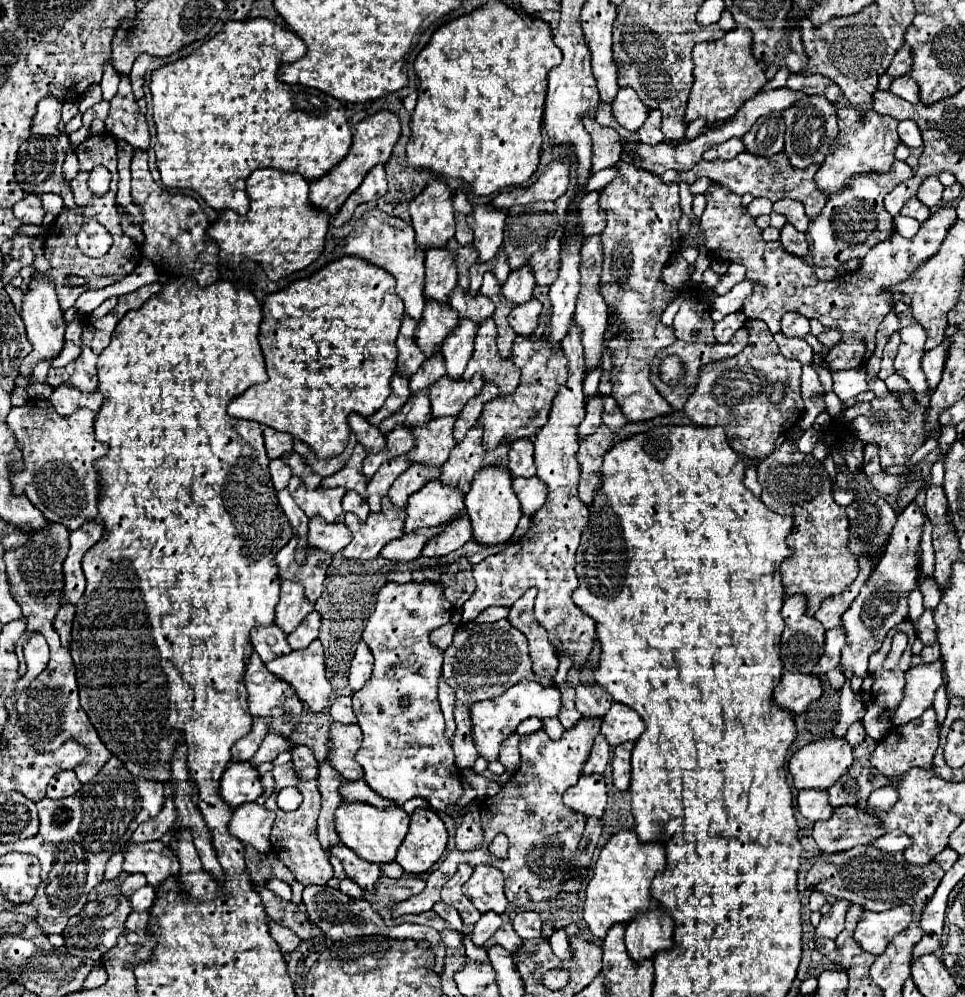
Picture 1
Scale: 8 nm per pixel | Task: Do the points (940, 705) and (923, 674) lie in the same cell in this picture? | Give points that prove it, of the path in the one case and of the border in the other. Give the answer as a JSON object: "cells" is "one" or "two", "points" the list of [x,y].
{"cells":"two","points":[[932,706],[937,689],[939,689],[939,687],[945,683]]}

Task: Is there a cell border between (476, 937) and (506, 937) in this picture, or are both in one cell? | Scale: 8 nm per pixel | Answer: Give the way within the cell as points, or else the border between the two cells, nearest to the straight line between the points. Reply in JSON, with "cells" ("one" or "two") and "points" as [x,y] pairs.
{"cells":"two","points":[[482,946],[501,928],[501,925],[504,923]]}

